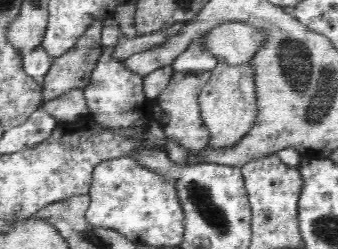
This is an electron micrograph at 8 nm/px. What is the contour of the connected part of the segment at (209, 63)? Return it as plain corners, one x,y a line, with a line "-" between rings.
204,35
193,39
193,43
171,63
172,73
201,73
213,71
218,61
204,49

